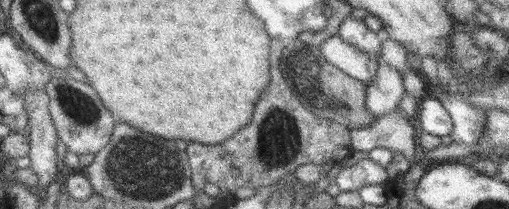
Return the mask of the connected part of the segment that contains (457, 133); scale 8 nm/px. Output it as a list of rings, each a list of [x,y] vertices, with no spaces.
[[[455,92],[442,98],[443,106],[447,111],[452,123],[449,134],[456,145],[475,147],[477,140],[483,133],[486,110],[478,110],[465,102],[463,94]]]

